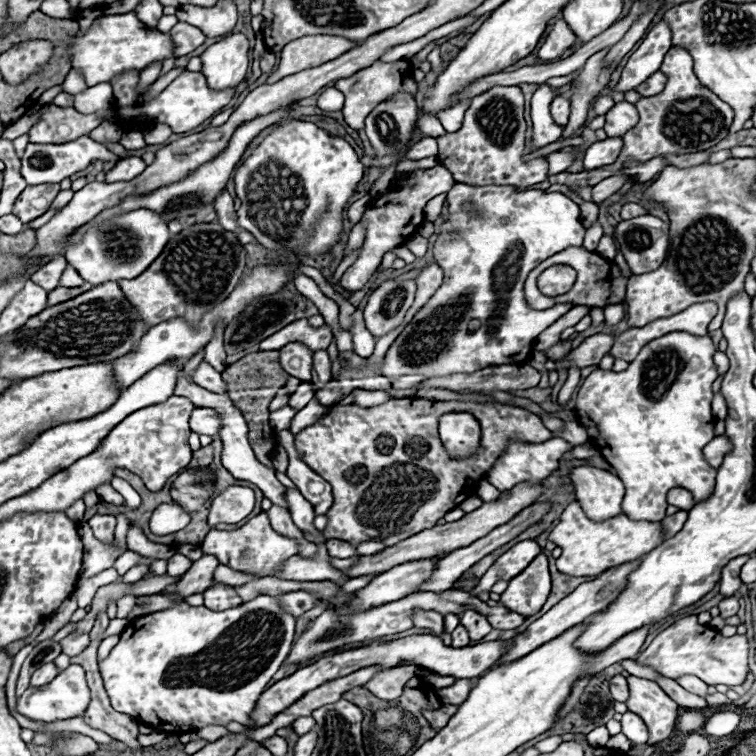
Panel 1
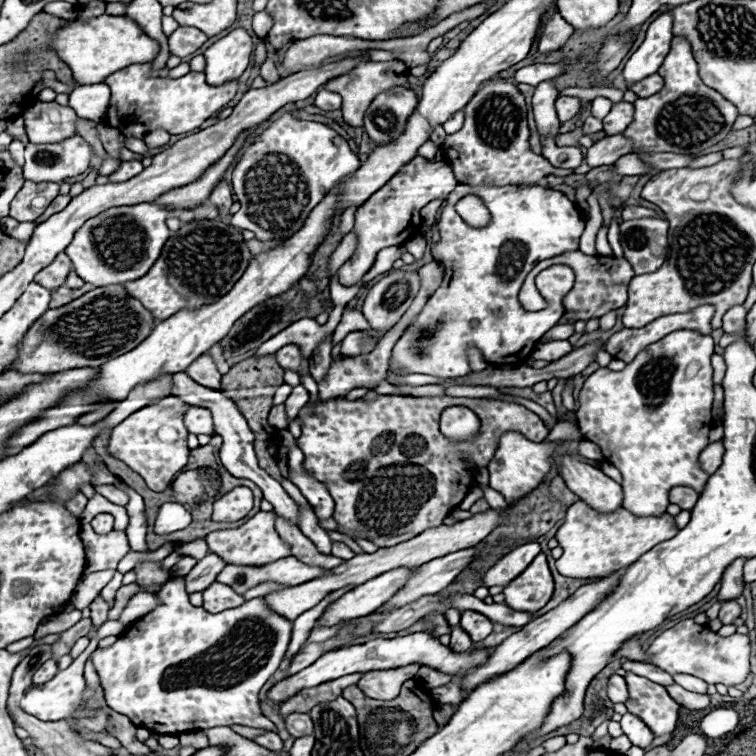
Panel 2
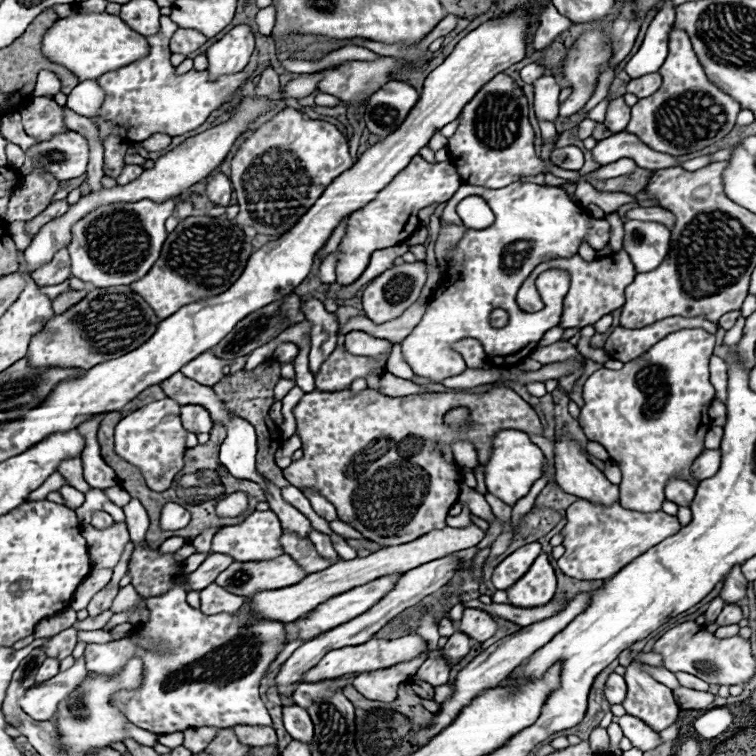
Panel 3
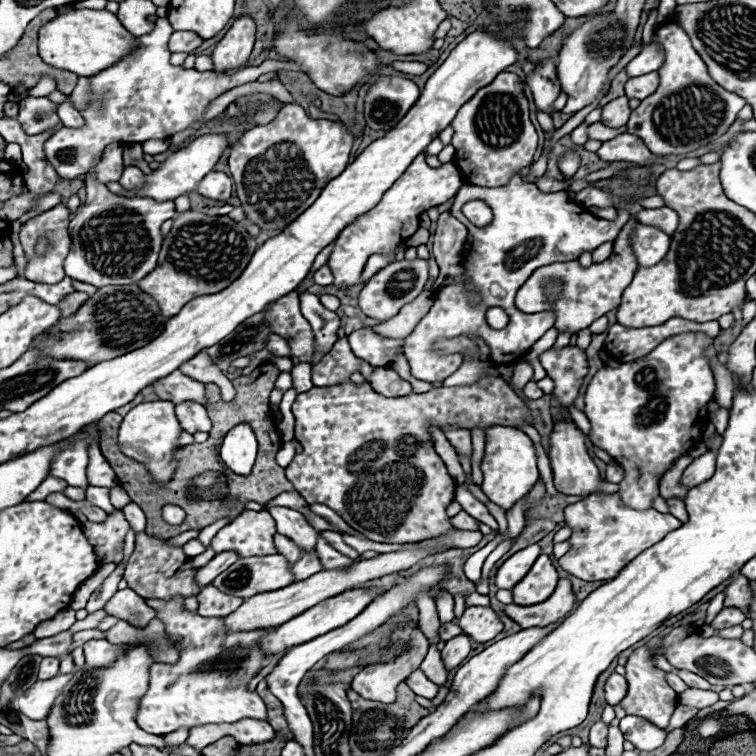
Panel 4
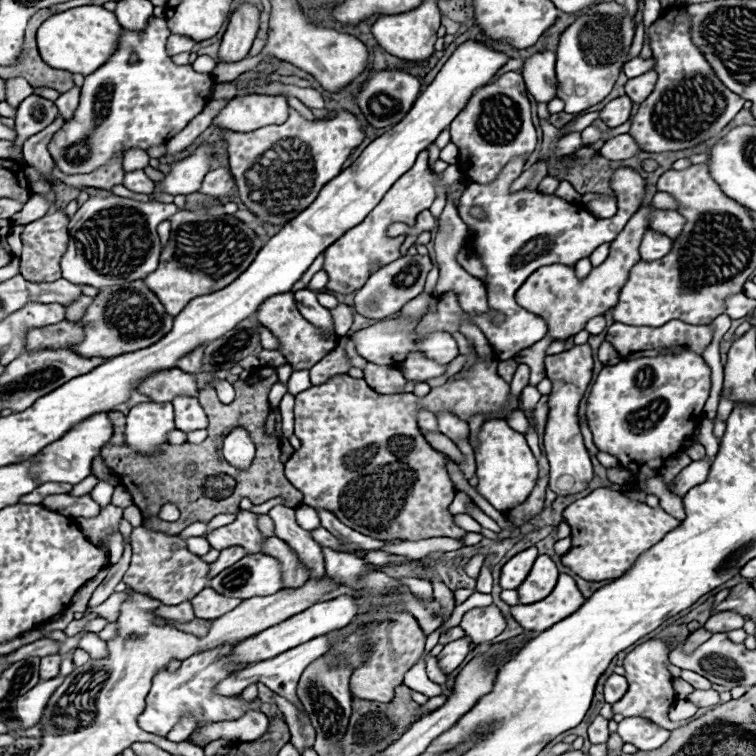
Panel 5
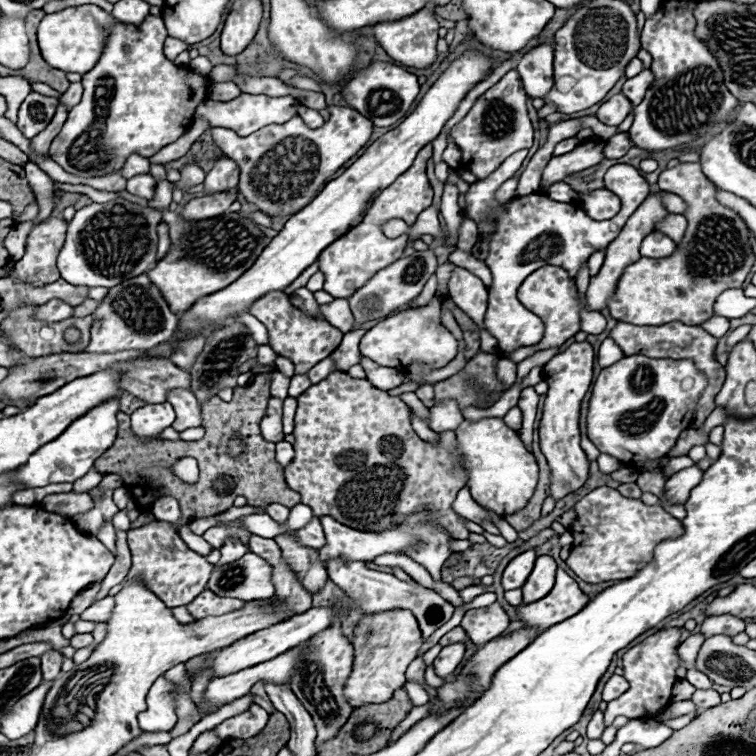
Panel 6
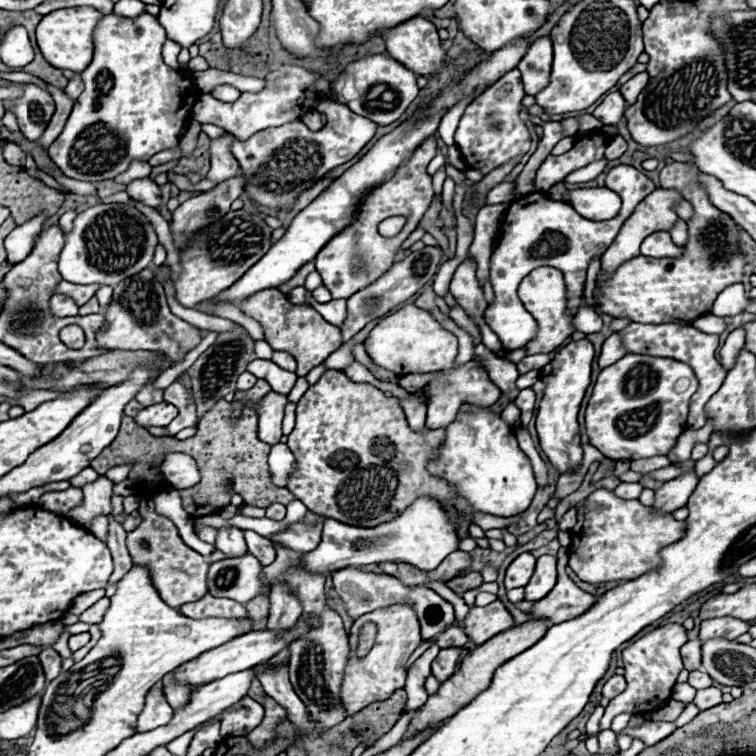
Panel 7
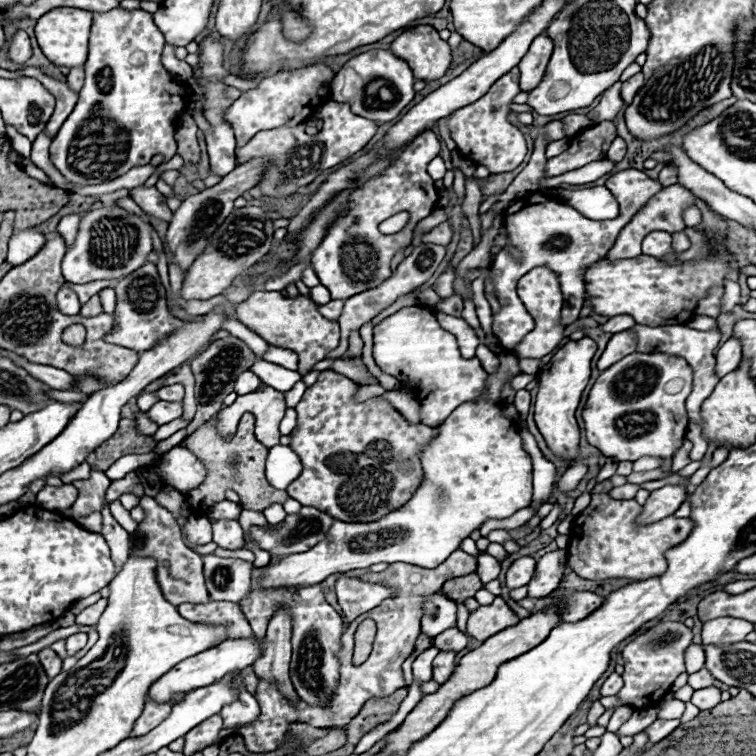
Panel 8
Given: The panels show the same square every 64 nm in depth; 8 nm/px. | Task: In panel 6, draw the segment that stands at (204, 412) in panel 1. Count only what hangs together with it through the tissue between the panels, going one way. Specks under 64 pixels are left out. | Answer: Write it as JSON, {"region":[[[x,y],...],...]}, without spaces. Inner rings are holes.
{"region":[[[174,390],[168,396],[168,402],[176,410],[176,420],[182,420],[182,424],[172,424],[174,430],[182,432],[188,428],[202,426],[202,414],[198,410],[198,400],[190,390]]]}

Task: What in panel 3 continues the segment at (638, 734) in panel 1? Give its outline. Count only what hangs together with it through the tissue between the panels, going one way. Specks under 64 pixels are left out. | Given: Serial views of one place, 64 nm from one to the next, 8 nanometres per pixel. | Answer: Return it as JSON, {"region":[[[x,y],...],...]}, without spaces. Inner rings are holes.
{"region":[[[624,714],[618,722],[624,730],[624,736],[630,738],[630,742],[640,748],[642,752],[648,752],[648,750],[654,750],[658,744],[660,744],[660,736],[648,726],[648,724],[642,724],[642,720],[630,716],[630,714]]]}

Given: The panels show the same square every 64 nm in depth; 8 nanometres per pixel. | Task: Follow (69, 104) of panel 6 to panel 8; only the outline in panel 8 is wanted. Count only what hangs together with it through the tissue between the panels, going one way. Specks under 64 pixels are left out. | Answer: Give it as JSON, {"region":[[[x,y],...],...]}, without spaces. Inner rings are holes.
{"region":[[[70,68],[70,74],[68,74],[68,86],[70,86],[70,90],[80,92],[82,84],[84,84],[84,68]]]}

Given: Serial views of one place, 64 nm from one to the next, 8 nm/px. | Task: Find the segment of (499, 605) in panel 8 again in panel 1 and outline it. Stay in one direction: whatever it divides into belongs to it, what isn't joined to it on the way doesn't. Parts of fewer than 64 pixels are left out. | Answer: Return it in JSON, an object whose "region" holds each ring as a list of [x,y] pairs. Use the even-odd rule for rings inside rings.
{"region":[[[466,610],[462,614],[462,618],[460,618],[460,624],[468,630],[470,640],[482,640],[492,630],[492,626],[488,624],[486,616],[482,616],[482,614],[474,612],[474,610]]]}

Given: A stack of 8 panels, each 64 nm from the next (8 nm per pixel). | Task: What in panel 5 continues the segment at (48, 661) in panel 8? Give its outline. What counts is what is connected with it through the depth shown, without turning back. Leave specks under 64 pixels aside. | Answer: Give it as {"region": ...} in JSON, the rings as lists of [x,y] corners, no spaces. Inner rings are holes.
{"region":[[[60,654],[44,656],[42,662],[40,662],[40,680],[50,680],[50,678],[58,676],[60,662],[62,662],[62,656],[60,656]]]}

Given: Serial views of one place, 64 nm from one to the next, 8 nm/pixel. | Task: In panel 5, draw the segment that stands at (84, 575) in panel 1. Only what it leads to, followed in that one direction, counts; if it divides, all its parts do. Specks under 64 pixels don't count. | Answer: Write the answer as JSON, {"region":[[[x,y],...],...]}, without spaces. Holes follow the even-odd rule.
{"region":[[[112,504],[102,508],[98,518],[76,518],[86,538],[102,550],[108,550],[108,538],[120,532],[120,520],[122,520],[122,508],[116,508]]]}

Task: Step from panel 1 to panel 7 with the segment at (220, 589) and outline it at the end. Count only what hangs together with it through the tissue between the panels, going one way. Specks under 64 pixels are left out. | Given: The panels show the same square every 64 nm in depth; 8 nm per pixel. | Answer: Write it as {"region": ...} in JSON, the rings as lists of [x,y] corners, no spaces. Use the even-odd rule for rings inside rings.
{"region":[[[206,594],[196,602],[188,602],[180,606],[182,614],[188,618],[206,618],[206,616],[244,616],[244,604],[230,600],[230,598],[214,598]]]}

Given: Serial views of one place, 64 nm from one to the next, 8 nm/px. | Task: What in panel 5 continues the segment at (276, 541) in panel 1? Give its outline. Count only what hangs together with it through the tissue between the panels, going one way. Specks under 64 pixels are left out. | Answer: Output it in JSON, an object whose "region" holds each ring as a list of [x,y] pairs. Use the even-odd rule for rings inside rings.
{"region":[[[242,510],[232,524],[222,526],[208,534],[210,546],[216,550],[224,550],[230,546],[242,546],[246,554],[260,554],[268,536],[260,532],[258,516],[260,514]]]}

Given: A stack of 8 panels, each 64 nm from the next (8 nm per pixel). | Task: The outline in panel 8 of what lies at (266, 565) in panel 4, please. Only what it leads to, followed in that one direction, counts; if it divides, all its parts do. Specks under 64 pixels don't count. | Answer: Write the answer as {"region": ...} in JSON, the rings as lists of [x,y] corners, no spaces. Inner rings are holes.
{"region":[[[214,554],[204,556],[204,578],[212,600],[240,602],[252,590],[254,564],[238,558],[218,558]]]}

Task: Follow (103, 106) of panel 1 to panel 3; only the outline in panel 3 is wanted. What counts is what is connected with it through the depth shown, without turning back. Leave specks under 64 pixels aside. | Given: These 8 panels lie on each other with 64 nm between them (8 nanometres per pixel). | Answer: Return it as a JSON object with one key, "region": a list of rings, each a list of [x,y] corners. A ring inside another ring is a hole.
{"region":[[[80,82],[70,94],[68,94],[68,108],[76,114],[82,114],[86,118],[98,116],[98,110],[104,102],[104,90],[98,86],[98,82]]]}

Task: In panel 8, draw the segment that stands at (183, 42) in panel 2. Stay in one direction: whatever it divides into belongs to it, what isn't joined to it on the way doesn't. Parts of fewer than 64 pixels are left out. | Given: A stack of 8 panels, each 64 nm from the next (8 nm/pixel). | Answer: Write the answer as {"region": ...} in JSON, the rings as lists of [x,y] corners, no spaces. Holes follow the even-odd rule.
{"region":[[[166,44],[166,46],[164,46],[162,64],[164,64],[174,76],[178,76],[178,80],[186,80],[186,78],[192,76],[192,66],[188,66],[184,60],[178,60],[178,58],[174,56],[174,48],[176,48],[176,46],[172,46],[172,44]]]}

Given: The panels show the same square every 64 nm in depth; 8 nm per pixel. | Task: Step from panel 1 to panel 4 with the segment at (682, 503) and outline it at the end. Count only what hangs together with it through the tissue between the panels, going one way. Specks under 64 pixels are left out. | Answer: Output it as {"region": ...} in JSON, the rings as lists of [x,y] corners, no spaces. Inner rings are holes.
{"region":[[[684,456],[682,460],[678,460],[670,472],[666,472],[666,476],[662,476],[660,480],[660,494],[664,498],[680,498],[684,500],[690,492],[690,488],[686,488],[684,484],[680,484],[680,478],[682,478],[682,472],[686,470],[686,466],[692,462],[694,458],[692,456]]]}

